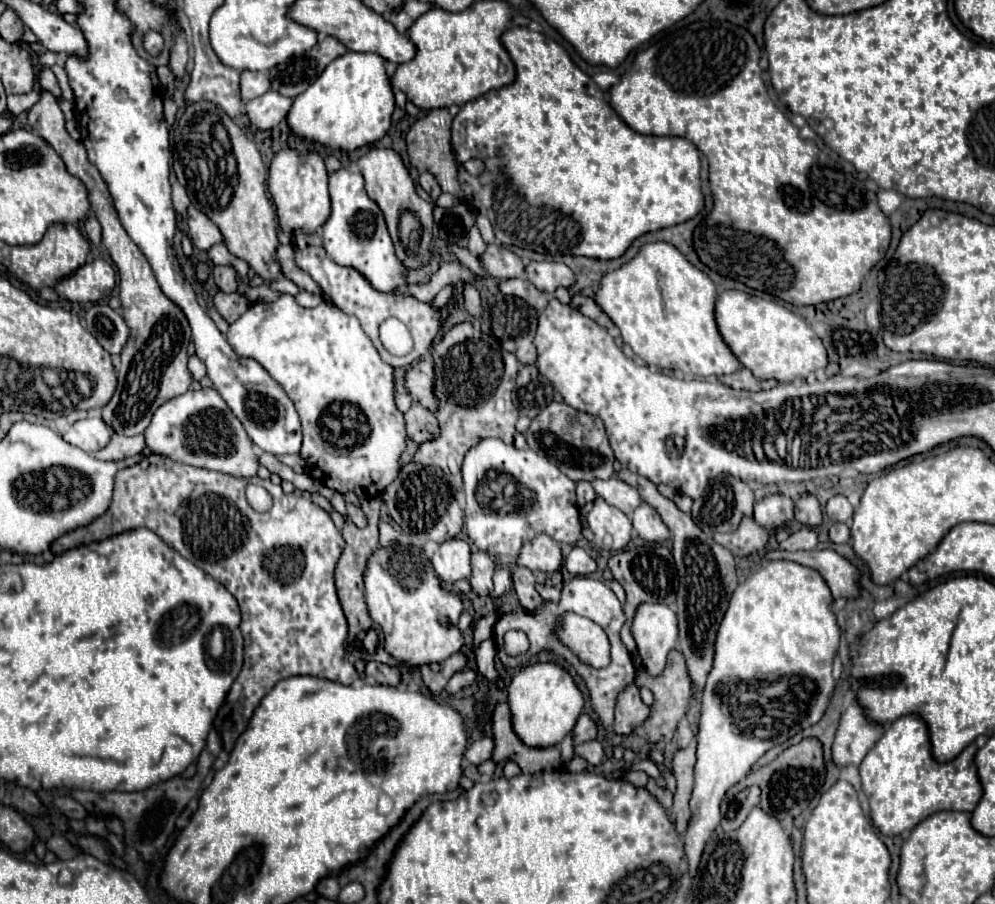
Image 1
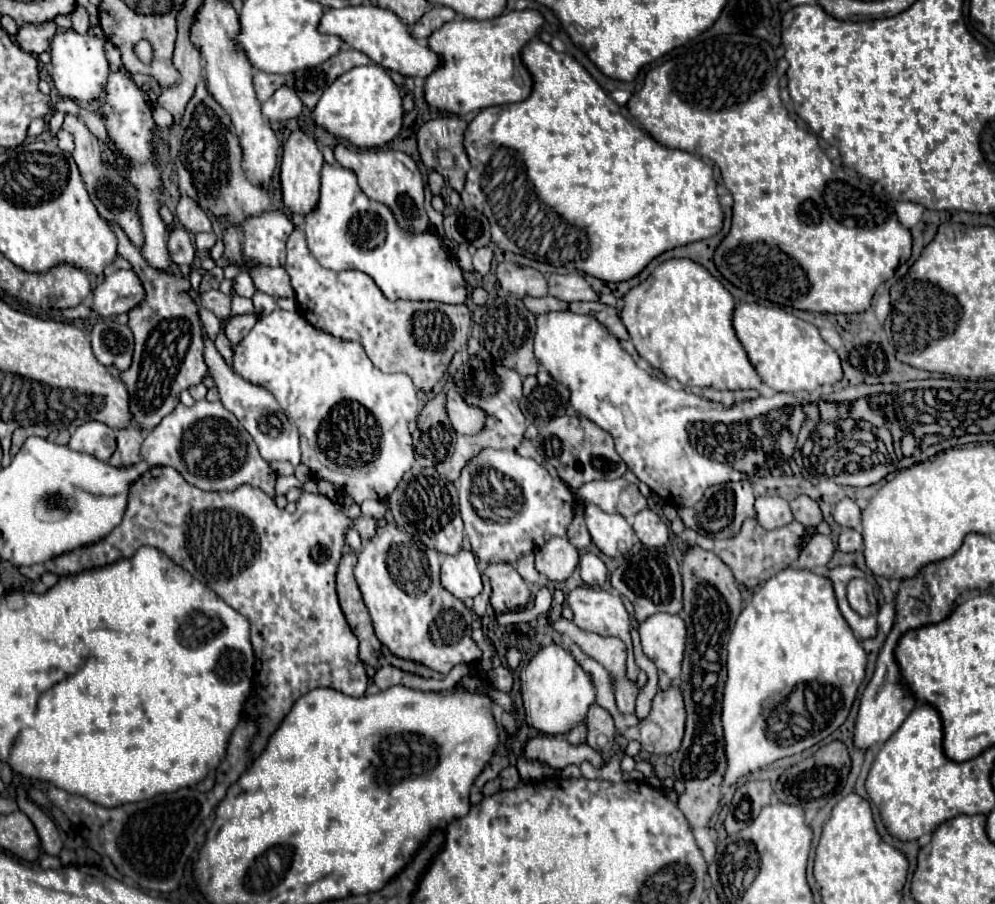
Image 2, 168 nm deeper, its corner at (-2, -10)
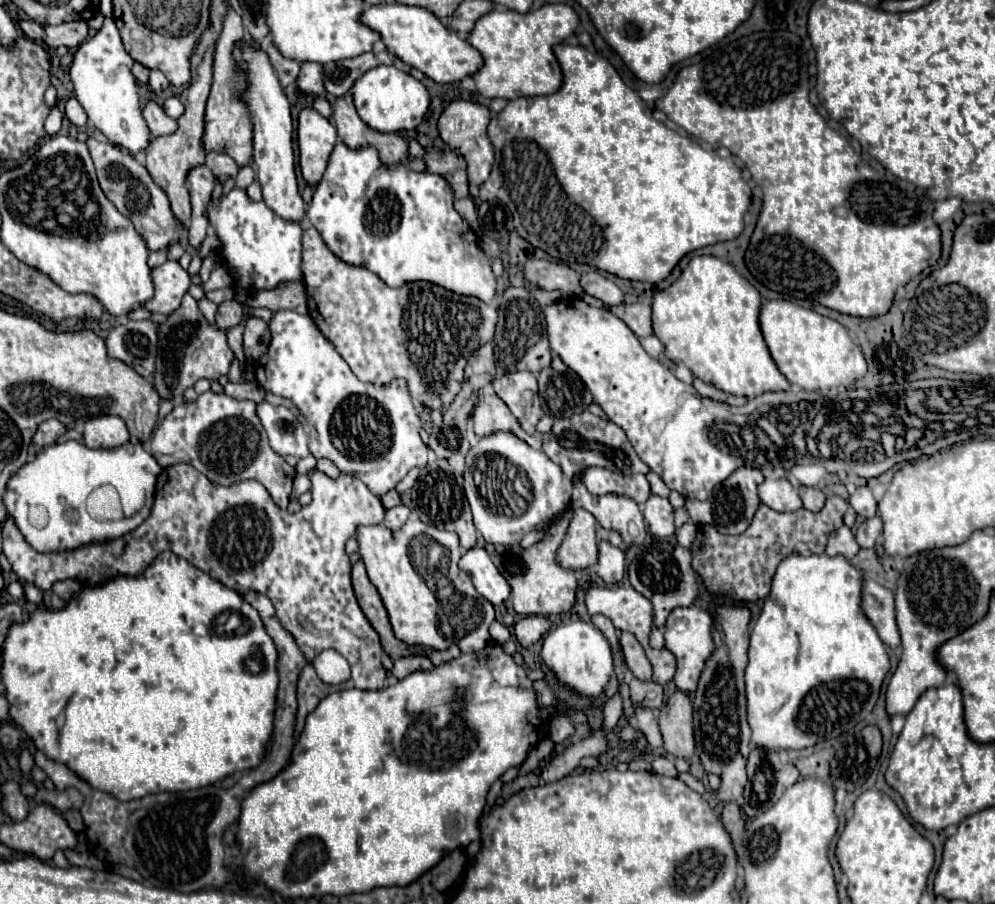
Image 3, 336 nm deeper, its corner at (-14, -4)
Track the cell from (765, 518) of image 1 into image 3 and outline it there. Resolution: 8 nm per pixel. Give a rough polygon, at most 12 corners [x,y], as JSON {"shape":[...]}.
{"shape":[[764,480],[762,502],[776,512],[802,508],[788,480]]}

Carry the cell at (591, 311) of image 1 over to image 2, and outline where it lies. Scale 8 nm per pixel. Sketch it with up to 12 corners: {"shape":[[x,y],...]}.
{"shape":[[572,302],[576,314],[596,316],[620,342],[630,334],[618,310],[602,302]]}

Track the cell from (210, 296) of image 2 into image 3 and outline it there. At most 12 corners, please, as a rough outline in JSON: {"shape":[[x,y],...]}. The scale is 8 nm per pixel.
{"shape":[[236,298],[218,304],[216,326],[230,328],[242,318],[244,306]]}

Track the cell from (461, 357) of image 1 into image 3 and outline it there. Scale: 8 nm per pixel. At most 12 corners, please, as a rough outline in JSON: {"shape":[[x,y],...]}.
{"shape":[[506,372],[492,382],[522,430],[542,416],[534,372]]}

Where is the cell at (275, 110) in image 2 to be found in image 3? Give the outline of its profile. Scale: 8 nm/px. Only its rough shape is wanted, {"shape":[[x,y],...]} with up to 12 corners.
{"shape":[[304,62],[296,78],[302,94],[324,94],[322,64]]}

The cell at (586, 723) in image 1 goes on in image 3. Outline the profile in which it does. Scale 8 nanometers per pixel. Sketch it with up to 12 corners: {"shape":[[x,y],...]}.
{"shape":[[630,680],[632,706],[660,708],[662,686]]}

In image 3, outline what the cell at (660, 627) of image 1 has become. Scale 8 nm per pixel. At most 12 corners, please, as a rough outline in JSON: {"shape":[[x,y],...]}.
{"shape":[[674,608],[664,626],[674,682],[694,692],[712,654],[710,612]]}

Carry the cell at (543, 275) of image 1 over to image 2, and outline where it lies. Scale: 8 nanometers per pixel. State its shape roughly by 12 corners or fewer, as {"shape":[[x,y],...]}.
{"shape":[[548,274],[550,294],[564,302],[598,302],[580,274]]}

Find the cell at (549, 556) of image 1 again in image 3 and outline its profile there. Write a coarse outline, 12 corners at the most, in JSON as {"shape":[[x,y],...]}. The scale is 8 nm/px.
{"shape":[[576,508],[556,552],[566,570],[598,558],[596,518]]}

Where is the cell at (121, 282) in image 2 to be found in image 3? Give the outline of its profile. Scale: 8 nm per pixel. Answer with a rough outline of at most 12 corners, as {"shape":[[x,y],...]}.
{"shape":[[178,262],[152,268],[154,296],[142,304],[170,314],[180,306],[190,276]]}

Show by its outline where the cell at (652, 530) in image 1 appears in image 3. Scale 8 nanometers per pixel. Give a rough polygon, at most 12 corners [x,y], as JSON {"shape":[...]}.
{"shape":[[652,496],[644,520],[656,538],[676,532],[668,498]]}

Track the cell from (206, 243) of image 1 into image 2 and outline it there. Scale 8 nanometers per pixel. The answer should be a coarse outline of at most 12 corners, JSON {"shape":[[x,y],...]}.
{"shape":[[182,196],[176,208],[178,222],[192,234],[210,232],[206,212]]}

